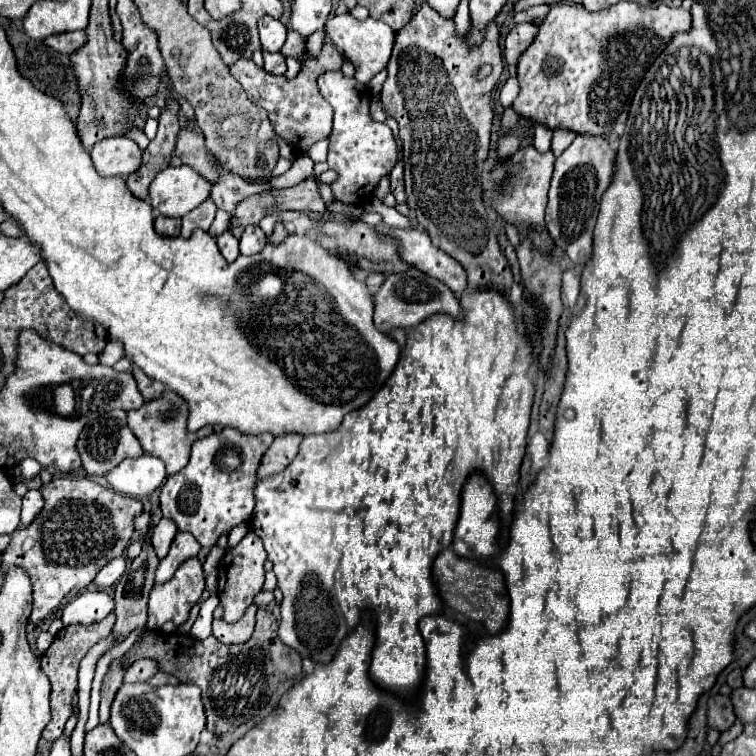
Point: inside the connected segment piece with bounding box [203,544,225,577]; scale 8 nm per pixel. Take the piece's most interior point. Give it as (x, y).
(213, 560)

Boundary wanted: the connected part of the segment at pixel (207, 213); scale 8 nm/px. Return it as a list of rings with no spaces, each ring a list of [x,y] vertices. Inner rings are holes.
[[[210,198],[204,200],[198,208],[194,208],[192,212],[188,212],[182,218],[182,236],[188,238],[188,234],[192,234],[194,228],[208,230],[210,224],[212,224],[212,220],[214,220],[214,214],[216,214],[216,204]]]

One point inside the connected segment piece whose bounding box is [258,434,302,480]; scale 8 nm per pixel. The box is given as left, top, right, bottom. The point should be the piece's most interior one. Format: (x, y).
(284, 449)

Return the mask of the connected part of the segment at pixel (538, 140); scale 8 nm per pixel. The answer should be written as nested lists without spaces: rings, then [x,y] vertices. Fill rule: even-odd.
[[[534,124],[534,148],[538,152],[548,152],[550,150],[550,140],[552,140],[552,130],[546,126]]]

